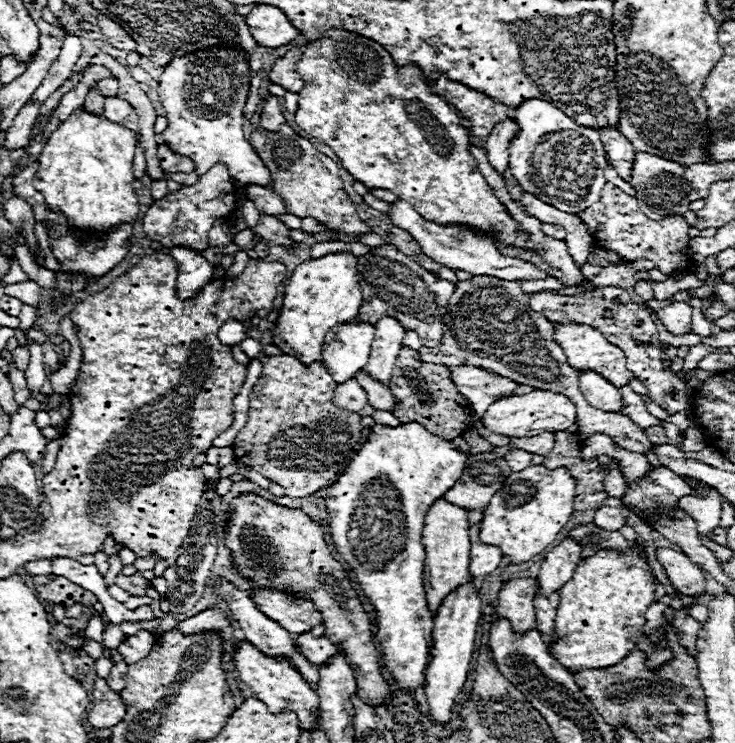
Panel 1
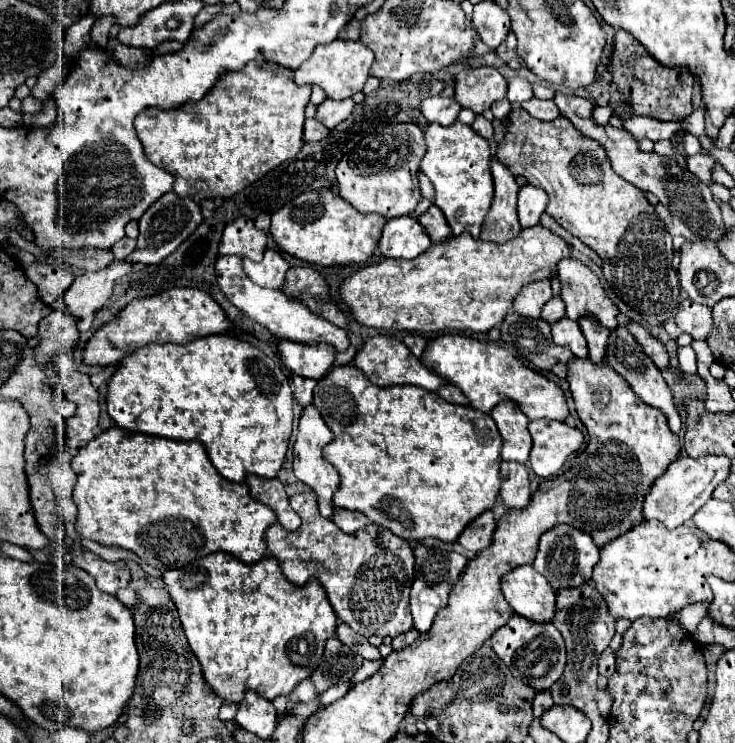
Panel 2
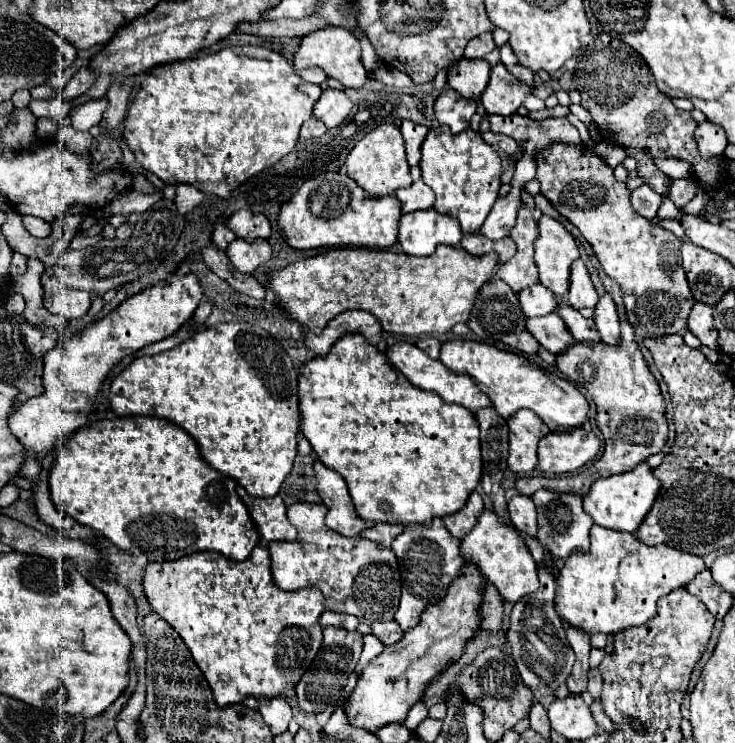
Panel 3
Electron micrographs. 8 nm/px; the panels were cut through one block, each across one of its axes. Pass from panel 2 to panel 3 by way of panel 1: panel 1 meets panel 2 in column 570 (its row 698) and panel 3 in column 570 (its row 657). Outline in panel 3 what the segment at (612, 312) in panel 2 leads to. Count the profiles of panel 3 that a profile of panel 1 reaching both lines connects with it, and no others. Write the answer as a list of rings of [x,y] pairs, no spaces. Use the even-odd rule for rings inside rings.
[[[554,218],[538,220],[538,238],[534,242],[534,260],[540,282],[558,298],[566,296],[570,284],[570,266],[578,258],[578,246],[572,234]]]

